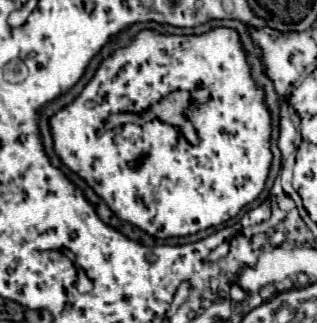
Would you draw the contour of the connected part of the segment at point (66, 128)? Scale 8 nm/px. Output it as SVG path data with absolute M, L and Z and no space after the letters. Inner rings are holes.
M214 29L210 33L204 33L200 37L176 37L176 35L158 35L158 33L152 33L152 31L142 31L134 37L134 41L116 51L112 57L104 59L102 65L98 67L96 75L92 77L92 81L84 87L84 91L80 93L78 99L74 99L74 103L70 103L68 107L64 107L60 113L56 113L52 119L50 119L50 127L52 127L52 135L54 135L54 149L56 153L60 155L60 159L64 161L64 165L70 171L78 173L84 181L88 181L92 185L92 189L104 199L105 204L112 210L115 215L118 215L122 221L128 221L140 229L144 229L146 233L154 235L154 237L162 237L167 239L171 237L182 237L182 235L192 235L192 233L198 233L202 229L208 229L208 227L214 227L214 225L220 225L224 221L228 221L230 217L238 215L238 211L248 205L250 201L254 201L260 191L264 189L264 183L266 183L266 177L268 177L268 169L270 169L270 163L272 163L272 153L270 153L270 113L264 105L264 93L262 89L258 89L254 85L254 81L250 79L250 71L248 71L248 65L246 65L246 59L244 59L244 51L242 51L242 45L238 41L238 35L230 29ZM198 87L206 87L210 91L210 101L208 103L198 103L198 105L192 105L188 107L188 115L198 131L198 137L200 137L200 143L198 145L188 145L180 135L178 135L178 129L176 127L164 127L164 125L152 125L152 123L146 123L144 127L140 125L134 125L134 123L126 123L122 125L120 129L114 129L114 131L104 131L102 135L98 135L98 131L104 127L104 121L106 117L110 115L118 115L118 113L146 113L154 103L158 103L162 97L170 95L172 91L176 89L186 89L186 91L192 91L192 89L198 89Z

